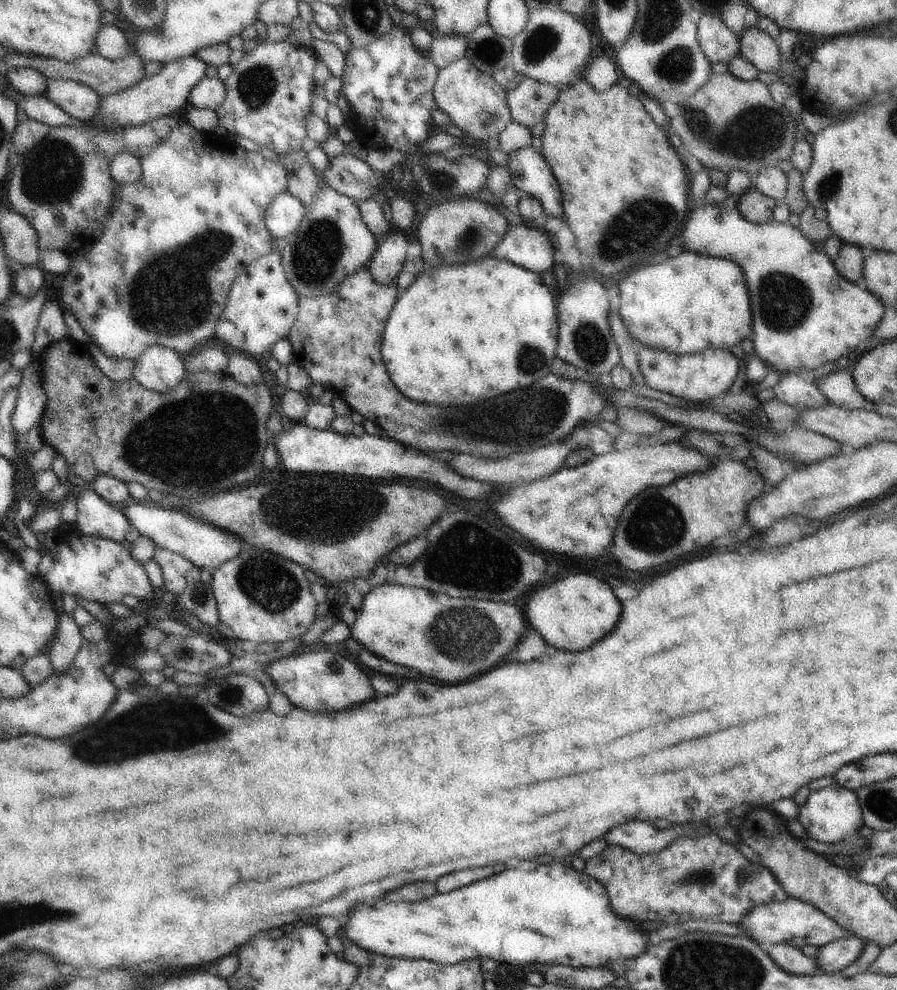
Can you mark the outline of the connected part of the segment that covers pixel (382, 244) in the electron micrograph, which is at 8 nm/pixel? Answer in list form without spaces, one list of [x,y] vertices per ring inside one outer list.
[[[390,229],[382,240],[378,241],[376,252],[372,257],[368,269],[372,278],[379,285],[396,282],[398,275],[407,261],[408,236],[407,232]]]

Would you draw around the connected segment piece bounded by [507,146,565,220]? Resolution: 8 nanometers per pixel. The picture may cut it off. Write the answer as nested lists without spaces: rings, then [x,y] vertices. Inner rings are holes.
[[[532,146],[524,147],[509,157],[507,166],[517,189],[537,198],[546,214],[564,220],[563,196],[550,165]]]

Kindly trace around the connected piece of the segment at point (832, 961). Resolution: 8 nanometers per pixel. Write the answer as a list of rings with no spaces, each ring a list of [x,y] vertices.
[[[856,936],[840,939],[818,948],[819,953],[815,959],[825,973],[838,973],[860,958],[866,943],[867,941]]]

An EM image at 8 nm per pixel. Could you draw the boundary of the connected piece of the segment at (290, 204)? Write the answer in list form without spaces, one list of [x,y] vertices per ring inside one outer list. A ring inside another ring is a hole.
[[[288,190],[279,194],[266,209],[265,225],[274,239],[287,239],[297,231],[300,223],[307,215],[305,204]]]

